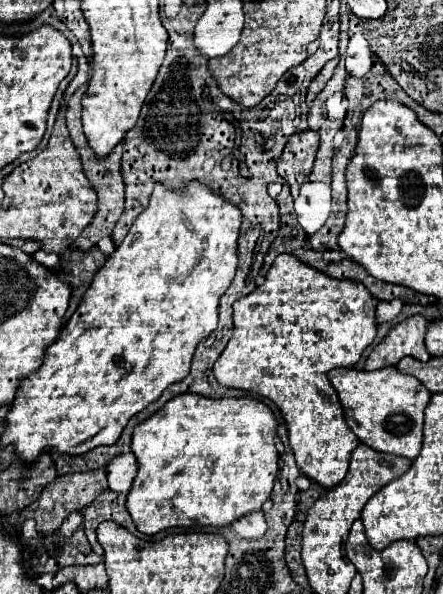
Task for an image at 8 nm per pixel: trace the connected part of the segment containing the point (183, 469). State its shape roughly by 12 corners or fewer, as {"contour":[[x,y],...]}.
{"contour":[[179,394],[133,430],[143,534],[229,526],[279,472],[255,398]]}

